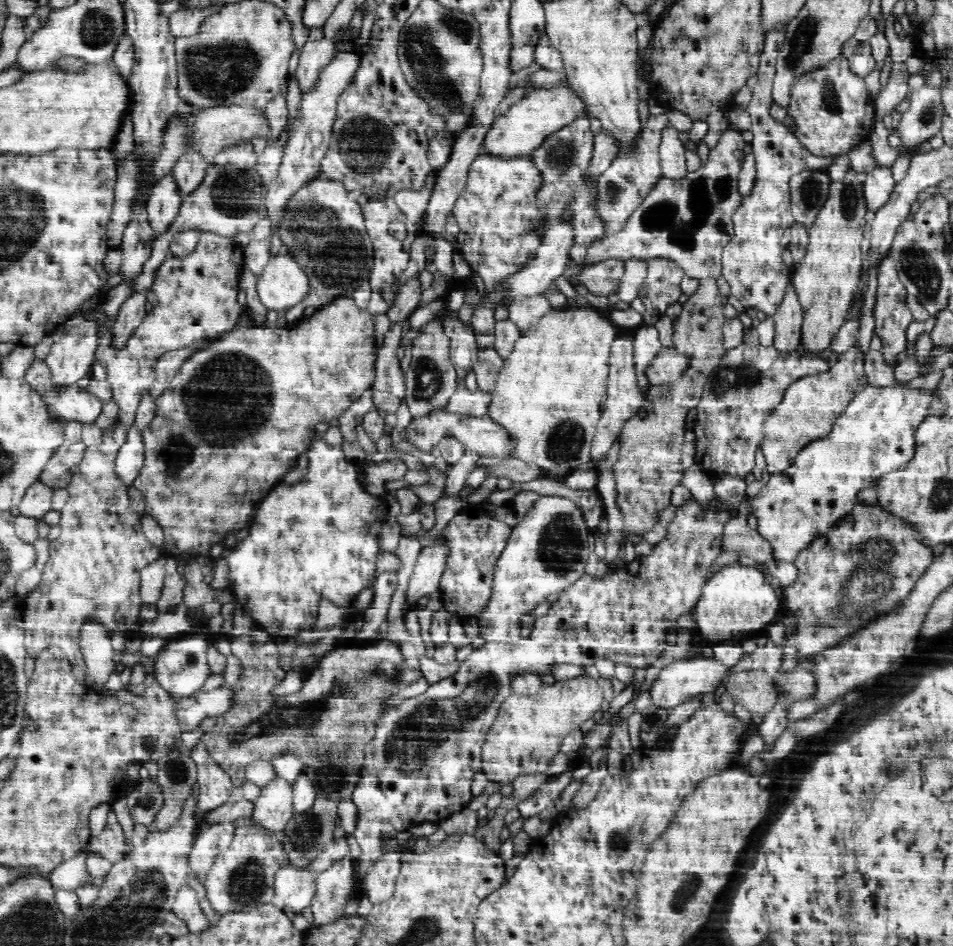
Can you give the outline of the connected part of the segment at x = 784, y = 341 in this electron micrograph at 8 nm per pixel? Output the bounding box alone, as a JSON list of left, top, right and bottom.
[773,276,804,351]

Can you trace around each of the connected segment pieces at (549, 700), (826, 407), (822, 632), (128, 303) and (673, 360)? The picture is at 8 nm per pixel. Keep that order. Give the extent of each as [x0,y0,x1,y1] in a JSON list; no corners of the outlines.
[[481,674,604,784],[761,342,869,473],[776,496,936,676],[114,289,148,340],[641,347,685,388]]

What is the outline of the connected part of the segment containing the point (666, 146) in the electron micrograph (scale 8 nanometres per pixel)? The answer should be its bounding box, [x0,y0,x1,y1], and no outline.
[659,121,687,178]

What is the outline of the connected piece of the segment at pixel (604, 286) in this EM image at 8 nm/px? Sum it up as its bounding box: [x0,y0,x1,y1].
[582,259,626,296]

